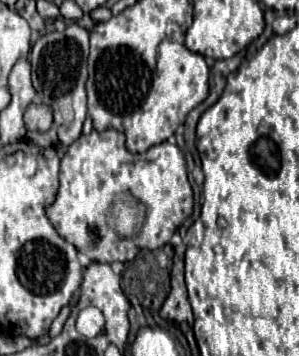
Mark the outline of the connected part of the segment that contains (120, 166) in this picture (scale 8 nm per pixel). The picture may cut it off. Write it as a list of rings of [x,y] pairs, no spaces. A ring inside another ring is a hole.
[[[114,128],[80,136],[74,140],[60,162],[60,186],[54,202],[46,208],[56,232],[72,242],[94,262],[128,262],[134,260],[140,248],[156,250],[166,244],[174,230],[193,211],[193,191],[188,182],[184,154],[176,144],[162,142],[144,154],[132,154],[126,148],[126,136]],[[112,200],[140,200],[142,226],[134,238],[118,238],[106,224],[106,214]]]

